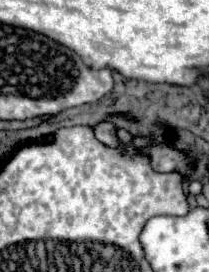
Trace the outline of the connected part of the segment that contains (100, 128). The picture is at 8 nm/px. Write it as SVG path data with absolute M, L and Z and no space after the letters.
M99 122L93 126L93 132L95 132L95 138L99 142L103 142L105 146L111 146L111 148L119 148L119 136L117 136L117 126L113 122Z

